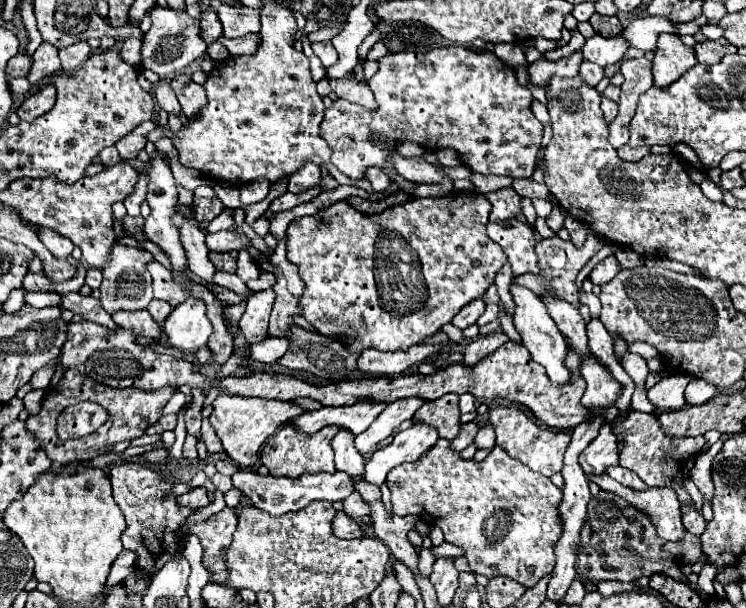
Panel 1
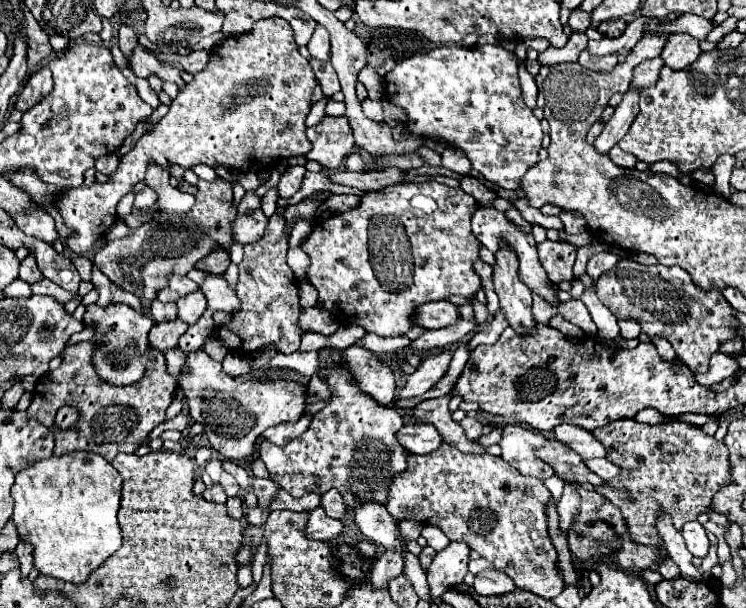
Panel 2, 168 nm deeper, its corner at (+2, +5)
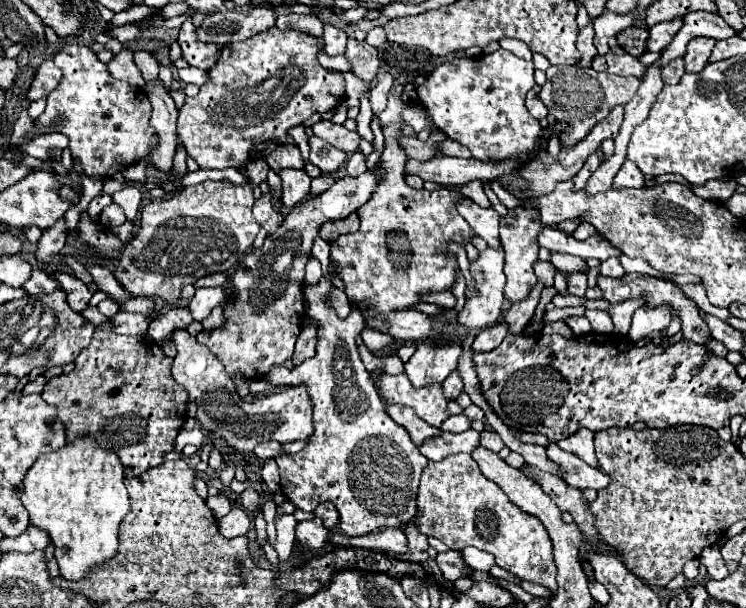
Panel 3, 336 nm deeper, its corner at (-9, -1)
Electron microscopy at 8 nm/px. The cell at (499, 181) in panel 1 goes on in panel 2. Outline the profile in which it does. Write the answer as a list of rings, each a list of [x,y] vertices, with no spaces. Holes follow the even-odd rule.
[[[448,146],[444,152],[442,152],[442,166],[458,172],[458,174],[468,174],[472,164],[470,160],[466,158],[466,154],[460,150],[460,148],[454,148],[454,146]]]

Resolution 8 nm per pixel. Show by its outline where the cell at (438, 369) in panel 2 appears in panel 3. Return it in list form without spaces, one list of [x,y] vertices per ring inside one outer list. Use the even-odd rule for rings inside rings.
[[[421,342],[417,344],[413,358],[405,364],[405,374],[415,388],[441,384],[457,368],[459,354],[459,344],[435,346],[429,342]]]

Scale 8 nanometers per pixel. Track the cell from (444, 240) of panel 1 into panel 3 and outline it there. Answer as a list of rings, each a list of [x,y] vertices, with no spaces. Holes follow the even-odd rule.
[[[399,124],[383,126],[383,134],[385,134],[385,152],[379,160],[379,166],[383,170],[381,184],[375,188],[371,200],[357,210],[361,220],[359,230],[351,234],[341,234],[335,242],[331,242],[331,258],[329,258],[329,268],[335,270],[335,278],[343,280],[345,284],[345,294],[349,298],[349,304],[361,310],[365,320],[375,318],[375,314],[385,316],[391,312],[409,310],[421,302],[423,294],[451,290],[457,280],[459,266],[455,254],[449,250],[449,244],[457,242],[459,246],[463,246],[475,236],[471,226],[467,226],[465,218],[457,212],[459,200],[465,200],[465,196],[449,188],[439,188],[435,192],[409,188],[405,184],[405,174],[403,174],[403,166],[408,157],[397,144],[397,138],[401,136]]]

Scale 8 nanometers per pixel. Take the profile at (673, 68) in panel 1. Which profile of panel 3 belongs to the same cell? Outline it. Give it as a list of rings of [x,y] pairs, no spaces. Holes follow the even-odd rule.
[[[695,38],[689,42],[687,52],[683,56],[685,60],[685,72],[699,72],[707,66],[711,50],[715,46],[713,38]]]

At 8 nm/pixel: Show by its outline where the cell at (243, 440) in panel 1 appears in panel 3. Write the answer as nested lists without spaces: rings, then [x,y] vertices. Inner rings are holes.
[[[187,330],[173,332],[177,356],[173,360],[173,378],[189,392],[189,402],[197,404],[197,420],[205,432],[211,432],[223,438],[229,446],[233,446],[241,454],[251,454],[253,448],[263,440],[307,440],[313,434],[313,404],[305,386],[293,386],[283,392],[267,394],[259,400],[245,402],[227,372],[223,370],[223,362],[219,362],[207,346],[199,344]]]

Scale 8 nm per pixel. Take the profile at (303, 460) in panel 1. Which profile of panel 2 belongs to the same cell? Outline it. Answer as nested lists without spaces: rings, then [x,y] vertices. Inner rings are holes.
[[[330,348],[330,358],[334,360],[332,368],[326,366],[326,362],[320,358],[320,352],[322,350],[298,350],[288,356],[274,354],[262,368],[292,368],[306,378],[318,374],[326,384],[330,384],[330,390],[336,390],[336,400],[328,402],[320,412],[312,414],[312,422],[304,436],[298,436],[286,446],[274,446],[264,440],[260,444],[260,458],[264,460],[270,478],[276,480],[294,498],[302,498],[306,492],[324,494],[330,488],[336,488],[344,496],[344,506],[348,512],[354,510],[360,502],[378,500],[380,504],[386,504],[388,486],[398,472],[406,470],[410,456],[410,452],[404,450],[396,440],[396,432],[404,424],[402,416],[394,408],[380,406],[376,400],[372,400],[372,396],[360,392],[352,372],[342,362],[342,350]]]

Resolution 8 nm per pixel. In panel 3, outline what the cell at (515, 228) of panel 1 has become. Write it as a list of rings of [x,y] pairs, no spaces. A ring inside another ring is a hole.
[[[461,200],[459,202],[459,214],[463,214],[463,218],[469,222],[469,226],[475,230],[475,234],[479,234],[489,248],[499,250],[501,242],[499,242],[499,214],[493,208],[481,208],[475,202],[467,202]]]

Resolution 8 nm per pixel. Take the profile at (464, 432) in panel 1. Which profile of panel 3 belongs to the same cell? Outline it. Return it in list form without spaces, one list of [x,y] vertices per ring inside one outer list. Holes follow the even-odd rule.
[[[483,430],[481,432],[481,446],[493,450],[493,452],[499,452],[503,448],[503,440],[499,438],[499,434],[495,434],[493,430]]]

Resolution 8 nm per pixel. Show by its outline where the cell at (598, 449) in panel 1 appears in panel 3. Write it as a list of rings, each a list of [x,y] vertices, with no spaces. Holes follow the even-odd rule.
[[[579,428],[575,434],[571,434],[565,440],[557,442],[565,452],[571,452],[579,458],[583,458],[587,464],[591,464],[593,468],[597,466],[597,458],[595,458],[595,450],[593,450],[593,432],[587,428]]]

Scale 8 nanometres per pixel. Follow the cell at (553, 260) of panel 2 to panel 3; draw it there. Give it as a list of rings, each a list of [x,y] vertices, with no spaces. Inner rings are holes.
[[[563,272],[569,284],[569,294],[583,296],[587,290],[587,276],[583,272]]]

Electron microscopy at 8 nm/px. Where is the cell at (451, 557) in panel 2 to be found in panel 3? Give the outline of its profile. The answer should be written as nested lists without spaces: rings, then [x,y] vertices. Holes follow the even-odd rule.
[[[465,548],[465,550],[461,550],[461,554],[463,554],[463,560],[465,560],[465,564],[471,568],[471,570],[489,570],[493,564],[495,564],[495,558],[489,554],[489,552],[485,552],[485,550],[479,550],[479,548]]]

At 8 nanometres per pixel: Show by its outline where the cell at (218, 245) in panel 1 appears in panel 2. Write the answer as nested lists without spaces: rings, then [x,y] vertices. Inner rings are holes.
[[[252,210],[250,214],[244,214],[242,218],[236,218],[236,224],[234,224],[236,240],[234,242],[250,244],[250,242],[260,240],[266,224],[268,224],[268,218],[264,216],[262,210]]]

